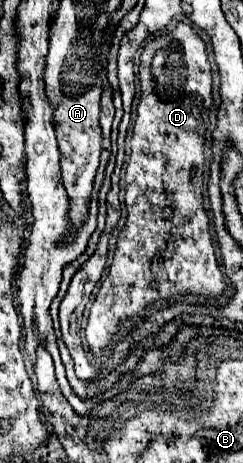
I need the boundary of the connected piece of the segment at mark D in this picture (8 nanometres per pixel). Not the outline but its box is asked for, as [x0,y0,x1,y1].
[85,22,225,356]

